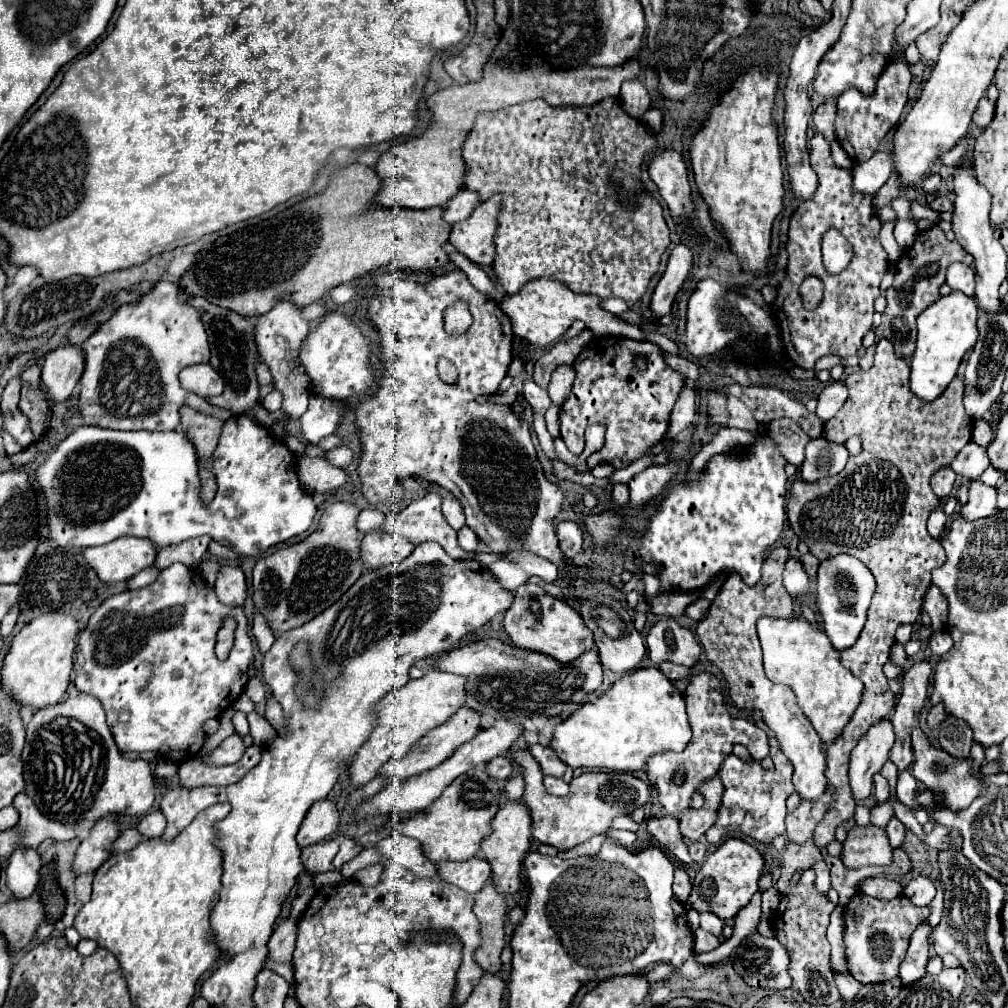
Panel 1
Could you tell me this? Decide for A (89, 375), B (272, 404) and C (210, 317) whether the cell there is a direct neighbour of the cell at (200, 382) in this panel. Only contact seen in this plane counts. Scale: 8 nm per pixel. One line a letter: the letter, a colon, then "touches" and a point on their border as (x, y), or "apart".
A: touches (184, 388)
B: apart
C: touches (222, 379)

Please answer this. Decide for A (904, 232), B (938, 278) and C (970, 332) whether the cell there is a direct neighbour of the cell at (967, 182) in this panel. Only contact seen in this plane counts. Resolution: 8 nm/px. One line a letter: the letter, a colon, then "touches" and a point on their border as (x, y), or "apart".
A: apart
B: touches (965, 250)
C: touches (976, 303)

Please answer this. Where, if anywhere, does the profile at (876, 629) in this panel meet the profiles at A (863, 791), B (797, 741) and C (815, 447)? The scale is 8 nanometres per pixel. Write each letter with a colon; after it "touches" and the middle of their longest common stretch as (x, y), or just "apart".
A: touches (850, 754)
B: touches (824, 768)
C: touches (828, 476)

